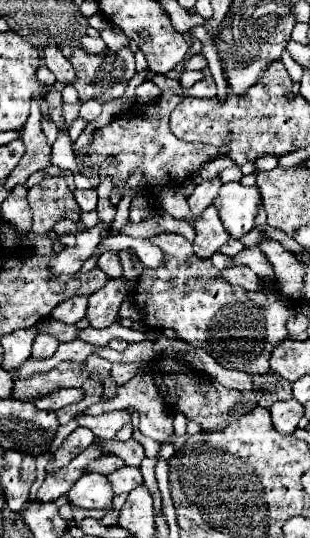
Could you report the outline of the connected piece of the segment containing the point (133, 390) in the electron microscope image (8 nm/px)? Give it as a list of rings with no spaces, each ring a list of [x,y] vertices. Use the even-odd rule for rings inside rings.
[[[138,372],[128,384],[118,386],[118,394],[114,400],[108,402],[96,402],[92,408],[86,410],[86,414],[102,414],[108,410],[124,410],[126,406],[132,406],[140,414],[138,430],[160,442],[168,436],[172,436],[172,414],[164,400],[160,398],[154,380],[148,372]]]

